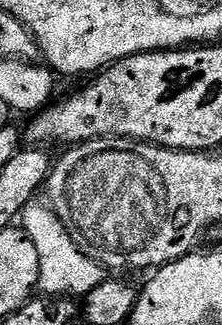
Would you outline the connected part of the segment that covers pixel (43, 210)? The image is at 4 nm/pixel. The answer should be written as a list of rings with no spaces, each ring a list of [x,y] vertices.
[[[31,203],[25,206],[22,212],[22,228],[25,233],[34,239],[34,247],[38,247],[40,260],[40,283],[38,286],[41,294],[50,297],[83,298],[85,293],[94,291],[106,279],[105,266],[97,261],[91,261],[81,249],[74,244],[67,227],[60,222],[58,215],[47,204]]]

